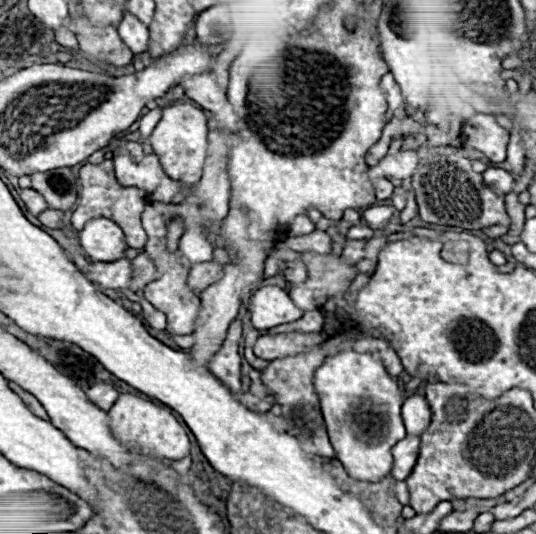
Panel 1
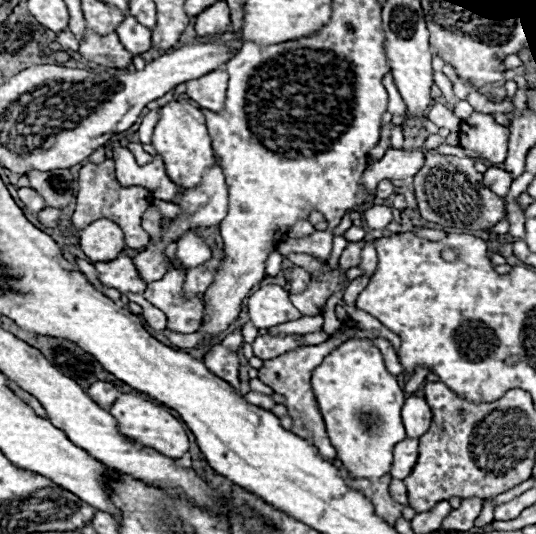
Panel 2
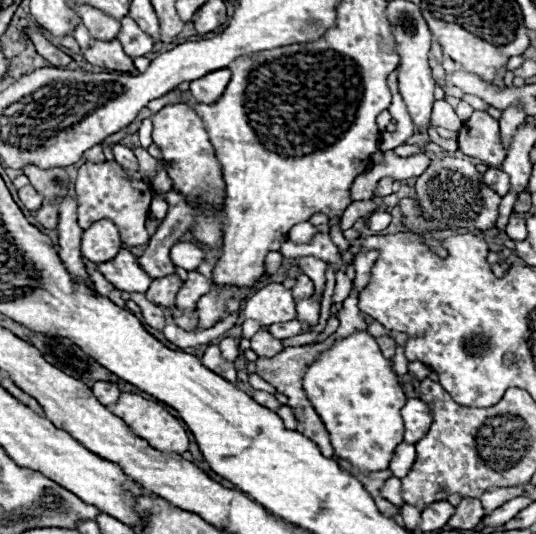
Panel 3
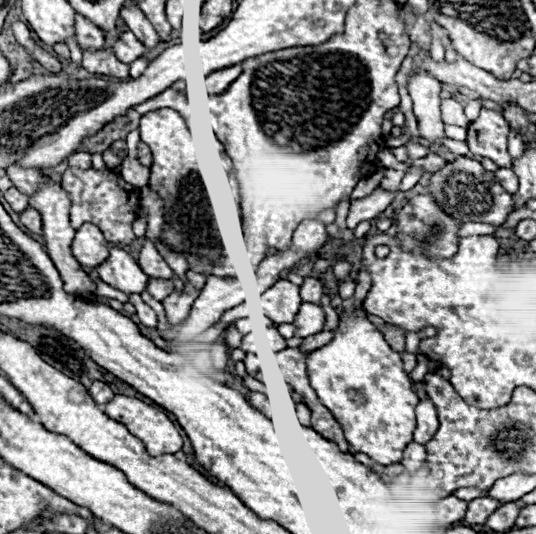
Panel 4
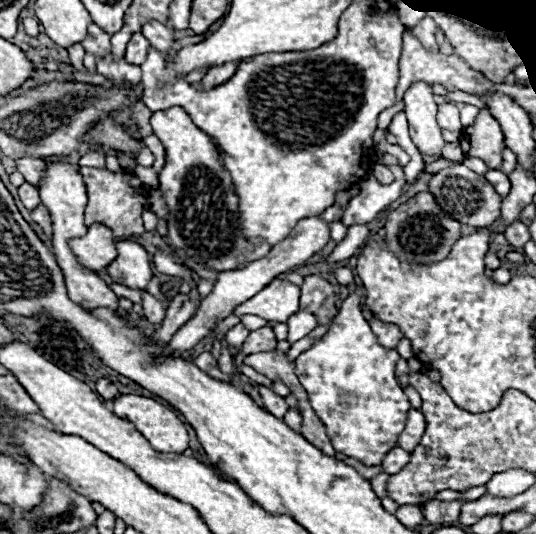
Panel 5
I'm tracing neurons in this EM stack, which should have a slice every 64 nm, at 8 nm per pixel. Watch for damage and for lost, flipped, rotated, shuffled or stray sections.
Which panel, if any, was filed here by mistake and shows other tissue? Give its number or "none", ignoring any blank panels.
none

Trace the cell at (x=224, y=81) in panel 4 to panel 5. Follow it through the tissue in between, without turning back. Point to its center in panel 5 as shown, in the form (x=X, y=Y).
(x=217, y=76)

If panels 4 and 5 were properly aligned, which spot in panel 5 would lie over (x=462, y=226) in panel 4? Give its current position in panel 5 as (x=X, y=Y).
(x=452, y=228)

